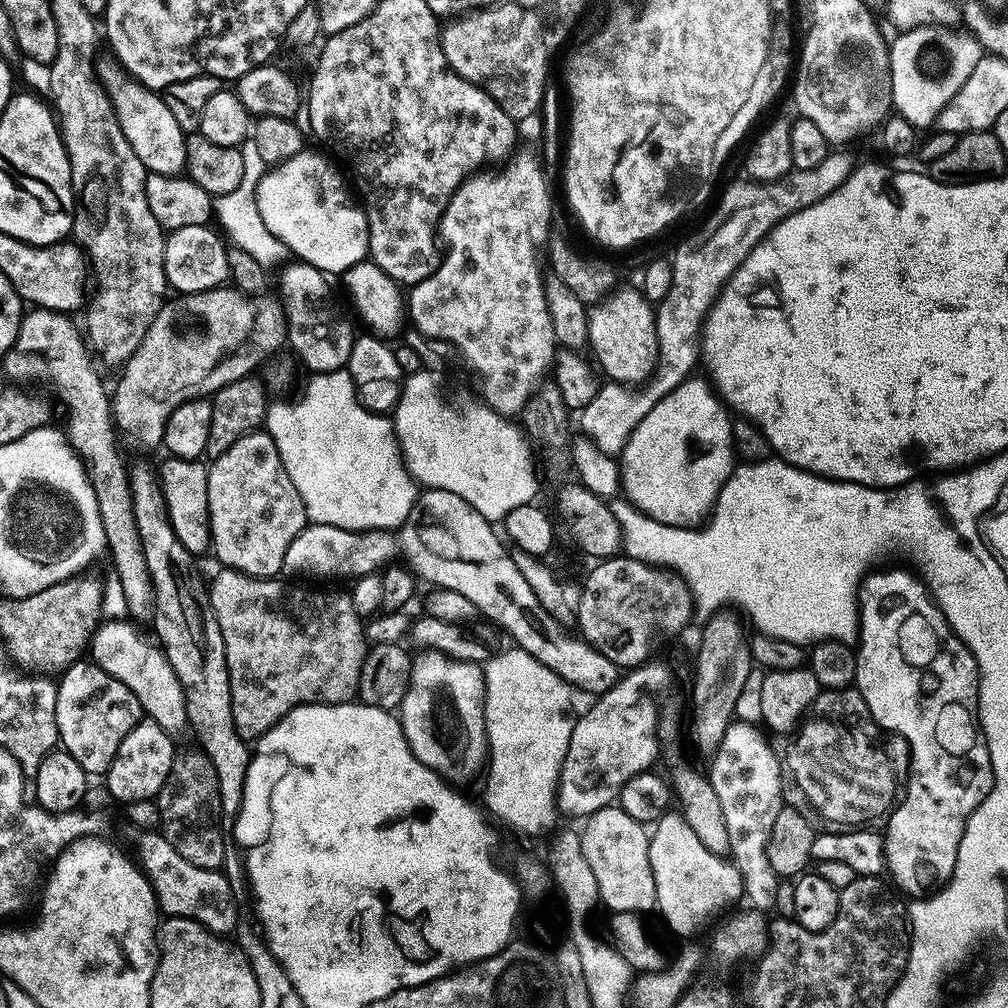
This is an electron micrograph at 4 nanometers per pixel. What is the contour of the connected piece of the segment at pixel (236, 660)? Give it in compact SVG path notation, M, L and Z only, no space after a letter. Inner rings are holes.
M232 568L219 571L206 595L226 646L234 726L245 742L259 740L290 710L303 704L346 704L357 699L362 662L366 662L370 645L364 639L365 621L354 610L347 591L311 592L291 588L280 578L248 576Z

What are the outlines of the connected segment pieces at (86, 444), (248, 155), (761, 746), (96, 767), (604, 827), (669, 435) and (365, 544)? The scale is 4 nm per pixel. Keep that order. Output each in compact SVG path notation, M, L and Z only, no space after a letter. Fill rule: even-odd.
M33 307L20 317L20 329L15 342L3 353L4 372L12 380L45 380L56 391L58 399L68 411L66 439L84 464L98 502L107 555L112 555L111 571L118 578L118 590L124 605L135 621L147 621L152 612L152 579L146 566L146 554L134 522L130 472L124 469L124 460L116 450L117 429L112 419L110 392L100 381L92 365L89 345L71 315Z
M250 138L240 145L239 150L242 154L242 182L238 182L238 187L230 190L230 194L215 197L215 223L219 231L230 241L231 247L246 250L246 254L251 254L259 264L271 266L280 261L283 263L289 257L288 248L278 238L274 238L270 230L266 230L266 222L262 222L262 214L258 214L256 205L256 187L264 176L266 166L262 162L262 157L256 156L258 146L252 148Z
M733 722L726 734L722 734L718 750L711 755L712 770L708 776L714 786L714 794L718 794L722 818L726 818L728 852L731 863L741 874L743 899L749 900L753 909L772 910L775 909L781 877L771 869L768 861L767 839L780 808L786 804L785 777L782 775L781 757L768 745L767 738L763 736L765 733L757 728L752 724Z
M91 659L77 660L69 668L65 668L59 677L56 685L56 721L60 735L58 744L63 751L70 754L70 758L74 758L74 762L78 762L78 766L82 766L82 770L88 773L89 777L103 777L110 770L114 754L118 754L118 746L122 746L122 738L126 738L126 734L130 734L130 730L138 726L143 716L144 708L138 698L134 698L130 686L106 674L106 670L92 663Z
M619 806L598 810L583 824L584 828L579 829L582 854L586 854L586 862L598 882L600 904L608 907L612 914L652 912L657 905L654 871L650 866L649 829L639 820L630 818L630 814Z
M689 378L682 381L678 387L670 390L670 394L666 394L666 398L659 400L654 406L654 410L650 410L650 414L646 414L646 418L642 418L642 422L638 422L634 434L630 434L630 438L626 442L624 451L619 453L618 456L623 495L638 511L645 512L650 518L675 528L691 528L699 525L711 513L722 486L731 478L732 470L738 463L738 452L733 445L732 437L733 417L730 415L724 401L720 399L715 387L707 379L704 379L705 381L696 379Z
M309 523L290 542L290 550L286 550L284 568L297 572L300 576L317 576L320 580L348 580L355 582L361 576L379 573L385 567L384 555L388 552L388 544L384 541L385 533L351 532L338 526Z

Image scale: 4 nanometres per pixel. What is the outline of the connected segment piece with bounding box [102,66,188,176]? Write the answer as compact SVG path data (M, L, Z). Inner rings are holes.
M116 66L108 73L103 73L102 79L116 111L118 126L122 126L122 134L126 134L126 142L130 142L134 154L142 158L142 166L151 174L181 175L188 162L188 141L174 114L170 114L163 95L144 84L139 84Z

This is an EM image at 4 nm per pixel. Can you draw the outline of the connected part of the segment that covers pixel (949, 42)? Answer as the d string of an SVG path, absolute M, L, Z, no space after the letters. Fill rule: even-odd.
M939 23L922 24L914 28L903 29L900 37L890 44L888 53L888 75L892 77L892 107L902 118L906 118L917 130L924 130L924 127L935 125L940 116L940 111L962 90L966 78L974 71L974 66L982 57L982 49L979 42L967 30L956 28L940 28Z

